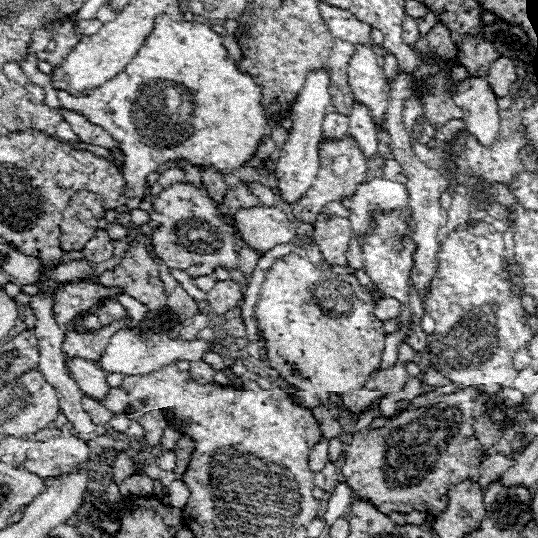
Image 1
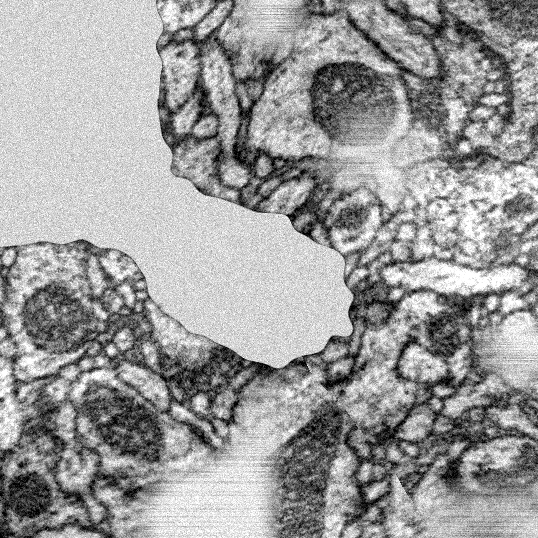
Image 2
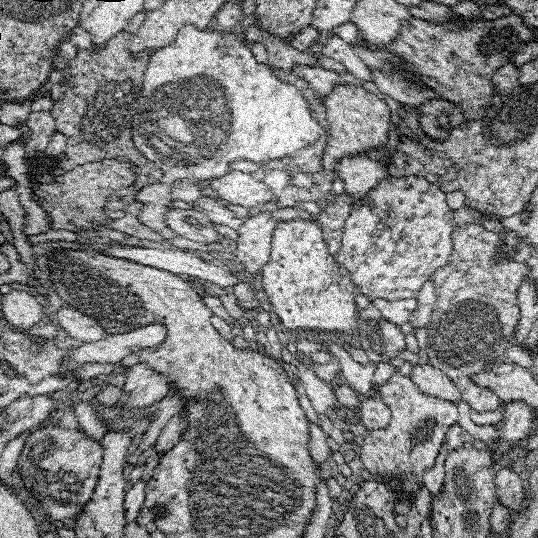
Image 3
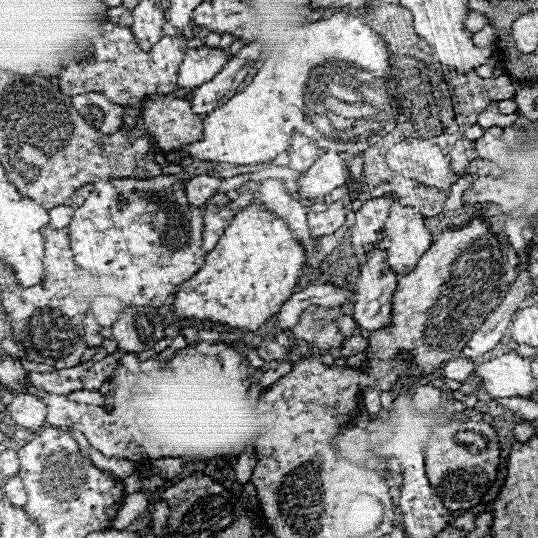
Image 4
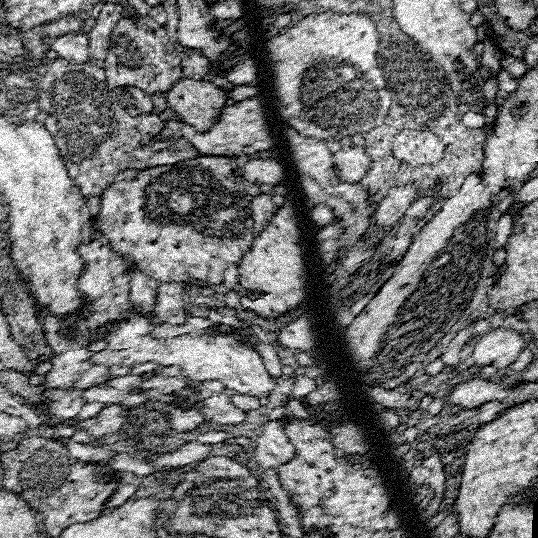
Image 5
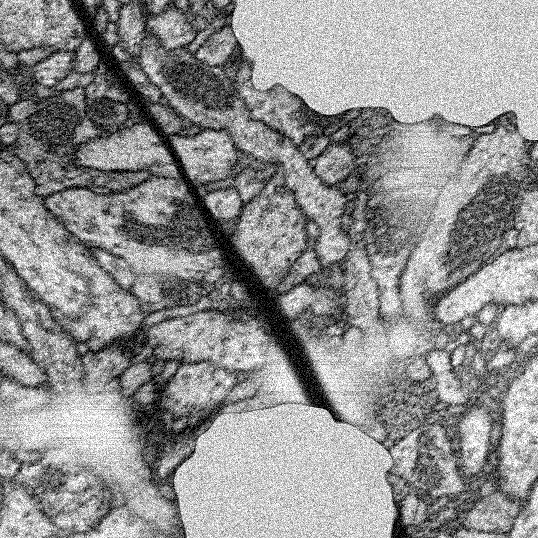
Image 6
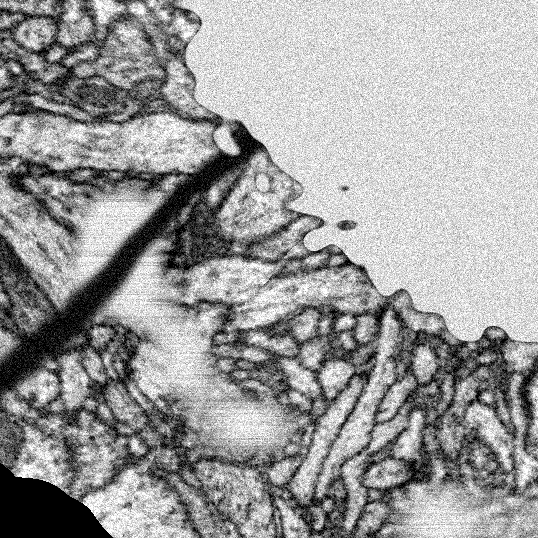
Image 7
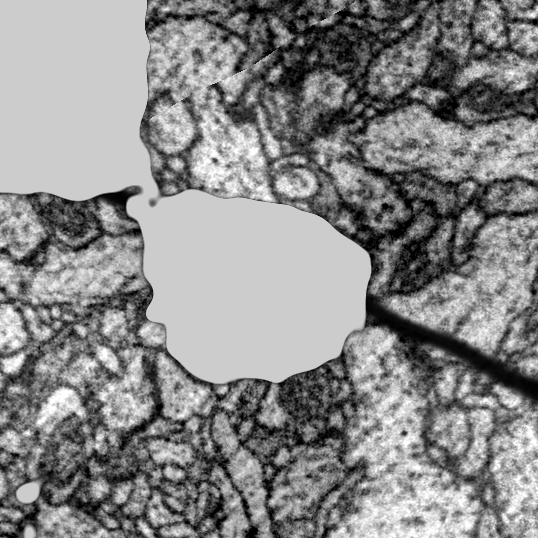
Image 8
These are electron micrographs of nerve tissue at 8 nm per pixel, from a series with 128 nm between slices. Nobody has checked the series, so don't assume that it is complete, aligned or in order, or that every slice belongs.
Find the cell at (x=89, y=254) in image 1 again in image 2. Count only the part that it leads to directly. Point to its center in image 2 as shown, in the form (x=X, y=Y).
(x=490, y=199)

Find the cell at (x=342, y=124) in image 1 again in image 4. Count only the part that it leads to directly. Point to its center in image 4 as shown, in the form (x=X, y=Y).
(x=205, y=98)

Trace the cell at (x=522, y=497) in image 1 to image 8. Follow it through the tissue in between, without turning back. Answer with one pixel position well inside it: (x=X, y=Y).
(x=449, y=428)

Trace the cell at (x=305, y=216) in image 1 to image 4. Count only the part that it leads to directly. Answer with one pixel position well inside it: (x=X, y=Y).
(x=169, y=121)

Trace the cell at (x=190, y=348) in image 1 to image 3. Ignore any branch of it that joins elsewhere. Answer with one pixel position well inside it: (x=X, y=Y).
(x=118, y=346)

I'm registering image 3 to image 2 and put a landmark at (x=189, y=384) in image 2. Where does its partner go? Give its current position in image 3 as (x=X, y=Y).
(x=348, y=400)

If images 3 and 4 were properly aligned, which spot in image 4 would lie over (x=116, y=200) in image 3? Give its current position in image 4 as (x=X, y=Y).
(x=415, y=192)

